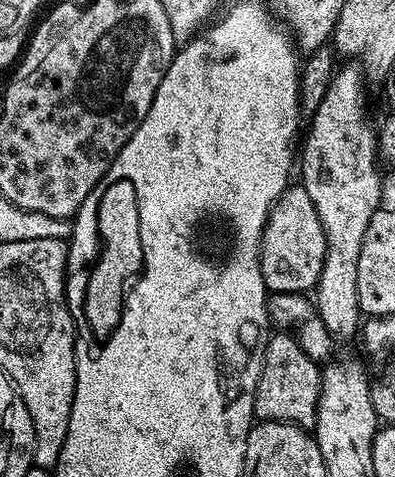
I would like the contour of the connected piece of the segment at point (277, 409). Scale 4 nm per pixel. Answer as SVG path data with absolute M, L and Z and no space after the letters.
M270 333L263 372L255 392L254 419L263 422L292 422L294 426L302 428L316 427L321 371L322 367L307 356L292 333Z

